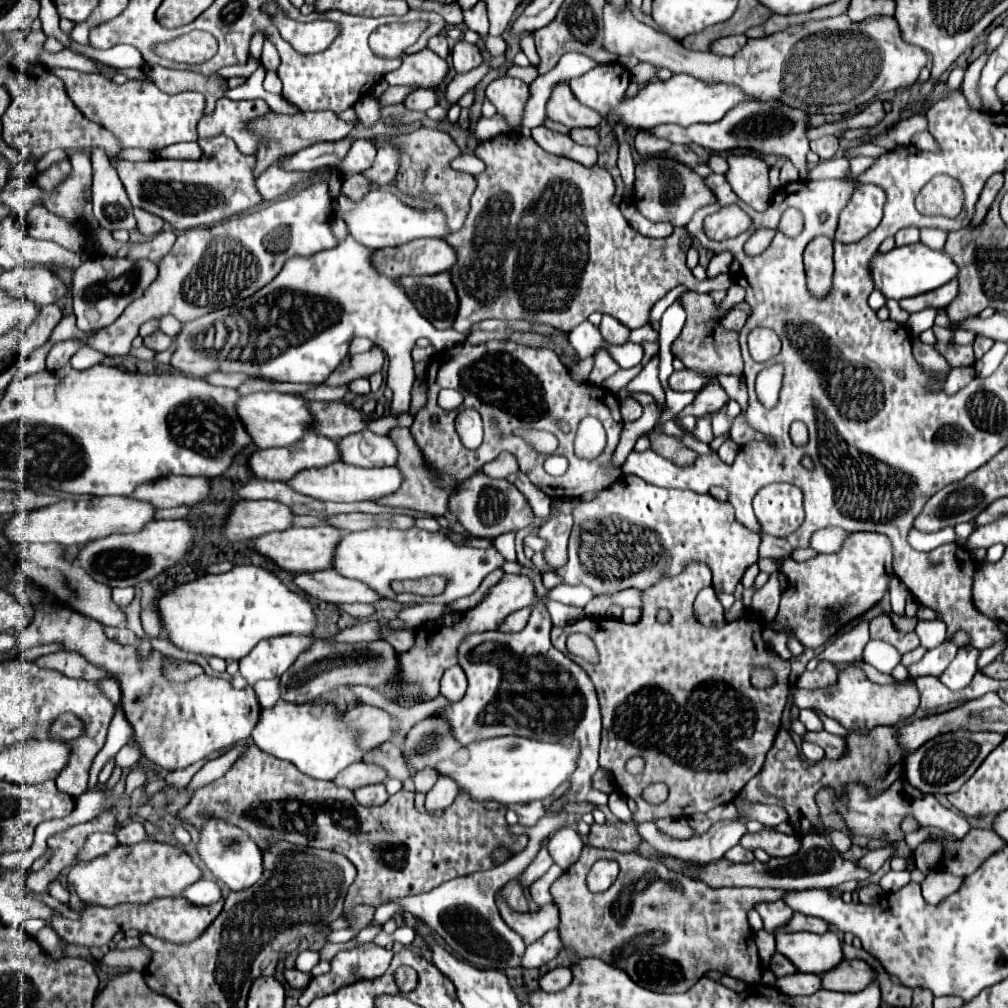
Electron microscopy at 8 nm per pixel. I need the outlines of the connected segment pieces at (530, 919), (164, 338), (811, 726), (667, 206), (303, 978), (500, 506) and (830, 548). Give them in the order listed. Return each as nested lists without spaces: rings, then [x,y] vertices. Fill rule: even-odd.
[[[497,896],[497,908],[507,926],[523,936],[525,944],[533,944],[547,930],[558,928],[560,923],[558,908],[554,903],[547,904],[532,914],[517,914],[503,900],[503,896]]]
[[[155,332],[155,334],[151,334],[151,336],[145,338],[145,346],[151,348],[151,350],[155,350],[155,352],[167,350],[169,344],[171,344],[171,338],[167,334],[163,334],[163,332]]]
[[[801,710],[799,720],[807,726],[809,732],[819,732],[819,730],[823,730],[823,722],[821,722],[821,718],[819,718],[813,710]]]
[[[653,156],[653,158],[643,158],[635,164],[633,202],[647,220],[669,222],[675,228],[683,228],[693,218],[695,210],[715,204],[717,198],[691,166],[671,160],[671,158]]]
[[[285,970],[285,978],[287,978],[287,982],[289,982],[295,989],[305,989],[312,977],[311,973],[304,973],[299,970]]]
[[[475,472],[457,488],[457,492],[449,500],[449,508],[451,508],[451,514],[457,518],[457,522],[471,536],[489,538],[489,540],[509,530],[521,530],[535,520],[525,496],[513,484],[509,484],[507,480],[487,478],[481,472]]]
[[[823,528],[811,536],[809,548],[815,552],[837,552],[845,536],[849,536],[849,532],[843,532],[841,528]]]

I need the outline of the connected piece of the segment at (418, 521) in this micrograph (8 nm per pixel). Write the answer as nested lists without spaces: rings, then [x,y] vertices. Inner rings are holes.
[[[417,516],[415,518],[415,526],[417,528],[425,528],[429,532],[441,532],[443,530],[443,526],[433,516]]]

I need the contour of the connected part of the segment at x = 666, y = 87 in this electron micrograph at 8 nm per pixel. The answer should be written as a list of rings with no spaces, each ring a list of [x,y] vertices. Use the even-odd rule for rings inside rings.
[[[673,74],[667,82],[657,80],[645,84],[643,88],[639,88],[635,98],[623,98],[623,104],[619,104],[619,108],[615,108],[611,116],[635,128],[655,128],[659,124],[679,124],[679,126],[691,126],[697,122],[711,124],[721,120],[733,106],[749,100],[755,98],[745,94],[739,86],[723,82],[709,84],[705,80],[697,80],[695,76]]]

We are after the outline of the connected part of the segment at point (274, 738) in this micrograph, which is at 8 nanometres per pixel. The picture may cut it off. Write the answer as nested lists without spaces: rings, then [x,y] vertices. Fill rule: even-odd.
[[[279,700],[273,708],[261,712],[261,720],[251,734],[255,744],[275,758],[293,762],[303,774],[317,780],[335,780],[335,776],[353,762],[361,762],[365,750],[359,746],[359,730],[343,720],[335,702],[315,700],[311,704],[289,704]]]

